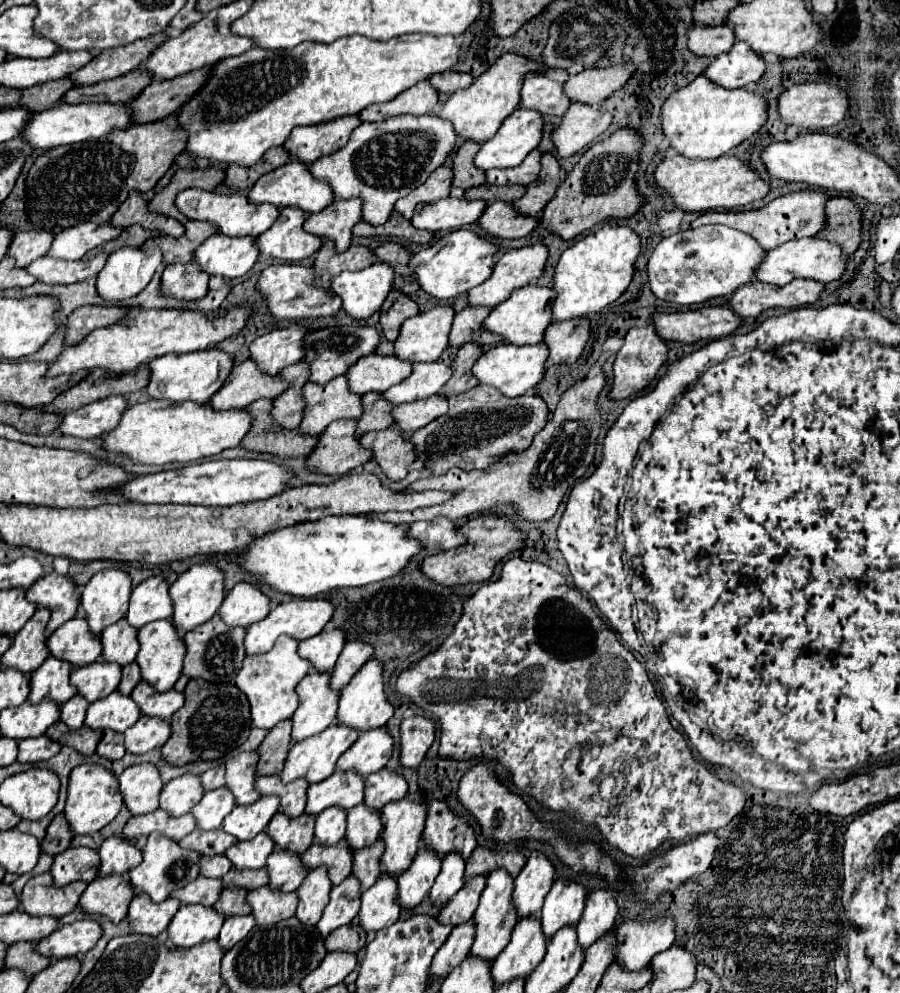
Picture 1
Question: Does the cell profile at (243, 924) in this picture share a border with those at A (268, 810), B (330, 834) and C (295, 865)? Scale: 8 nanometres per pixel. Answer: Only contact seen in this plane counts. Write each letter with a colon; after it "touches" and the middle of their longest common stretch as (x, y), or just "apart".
A: apart
B: apart
C: apart

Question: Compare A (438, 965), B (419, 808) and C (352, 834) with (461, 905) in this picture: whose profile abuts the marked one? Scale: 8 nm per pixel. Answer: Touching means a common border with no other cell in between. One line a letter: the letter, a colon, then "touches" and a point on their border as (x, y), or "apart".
A: touches (463, 922)
B: apart
C: apart

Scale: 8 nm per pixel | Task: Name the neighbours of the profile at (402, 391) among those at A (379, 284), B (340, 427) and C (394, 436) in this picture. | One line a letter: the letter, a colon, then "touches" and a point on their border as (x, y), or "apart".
A: apart
B: apart
C: apart

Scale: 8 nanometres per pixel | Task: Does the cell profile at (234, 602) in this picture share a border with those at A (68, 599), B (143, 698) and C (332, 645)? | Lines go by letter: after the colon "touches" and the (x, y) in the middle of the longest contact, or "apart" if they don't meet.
A: apart
B: apart
C: apart

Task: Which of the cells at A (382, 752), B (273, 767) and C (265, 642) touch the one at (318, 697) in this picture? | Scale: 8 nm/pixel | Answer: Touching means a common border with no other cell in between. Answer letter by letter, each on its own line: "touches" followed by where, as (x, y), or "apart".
A: apart
B: touches (291, 731)
C: apart

